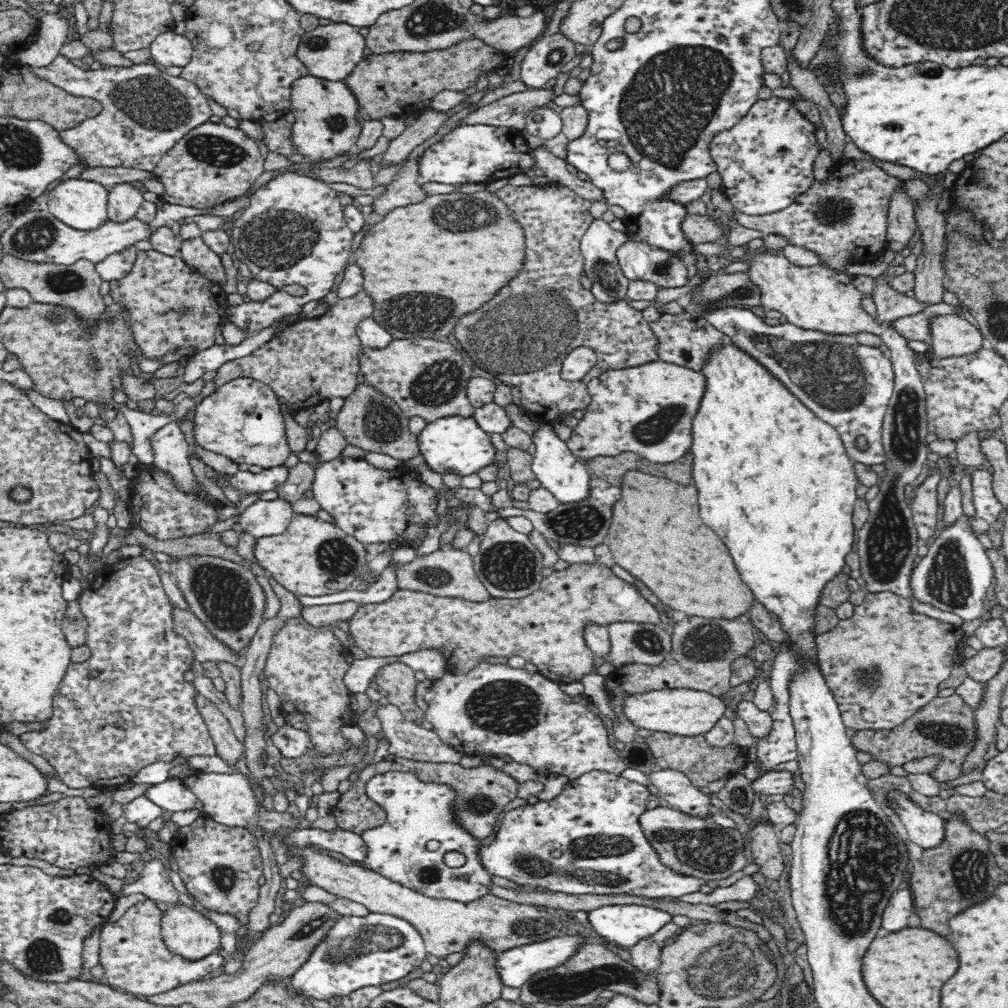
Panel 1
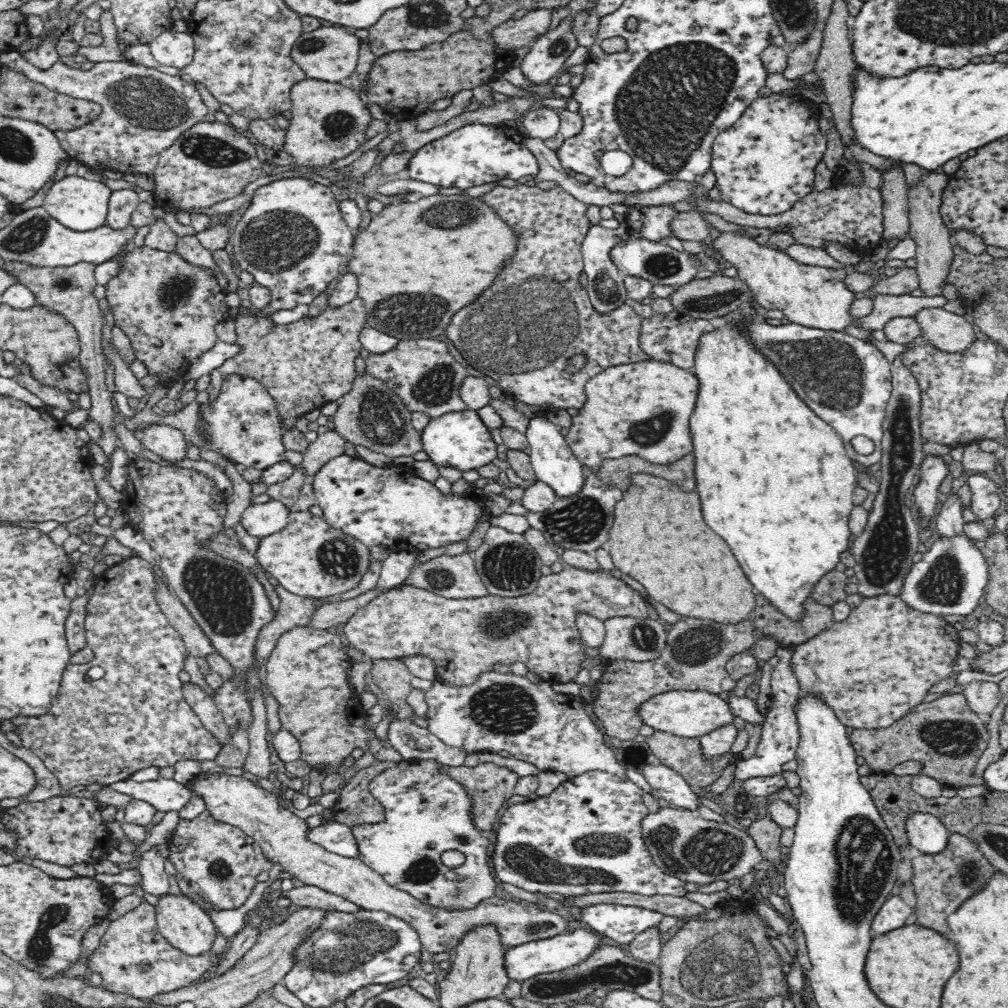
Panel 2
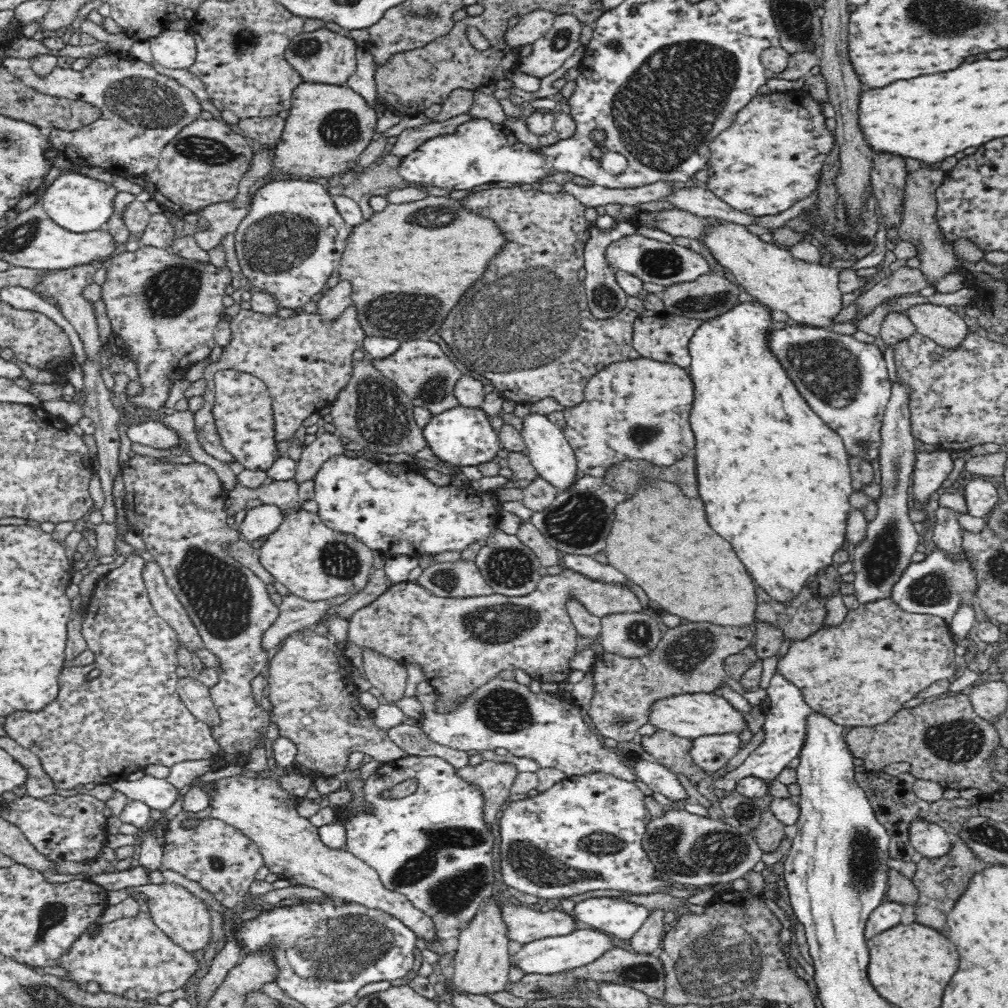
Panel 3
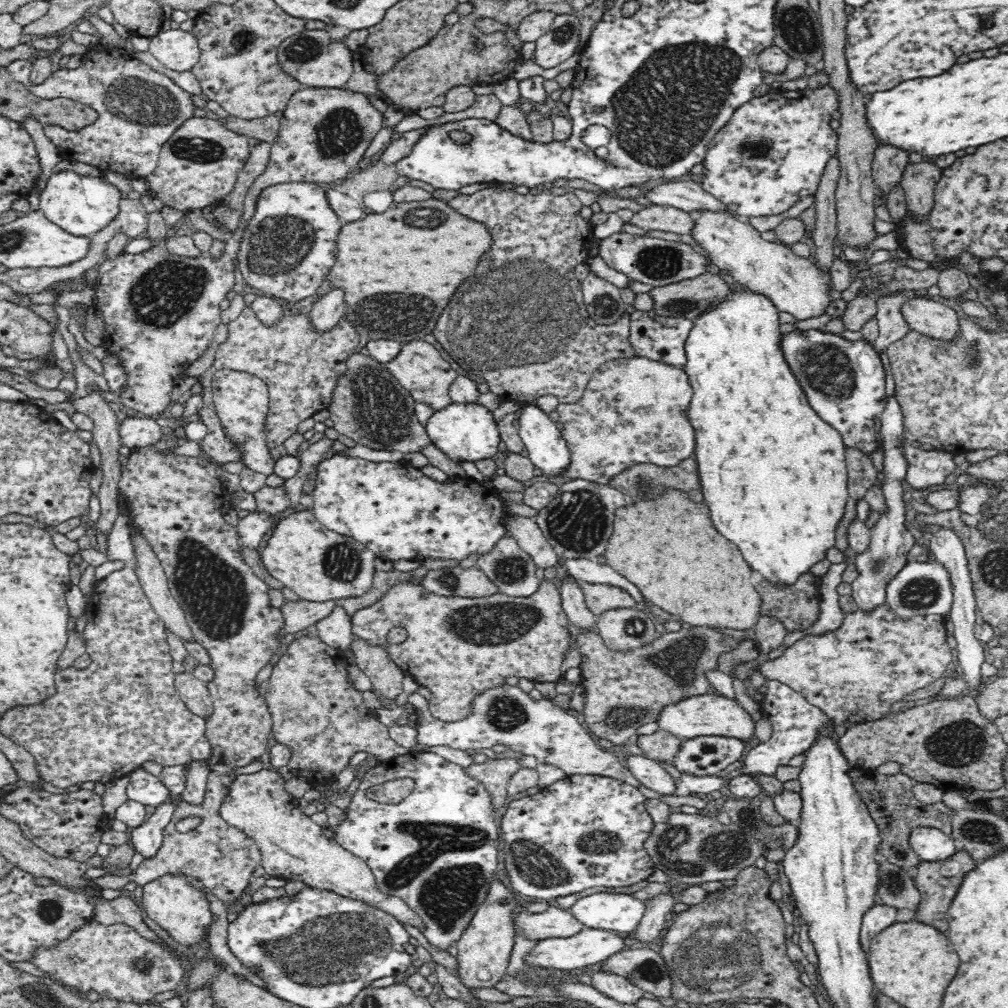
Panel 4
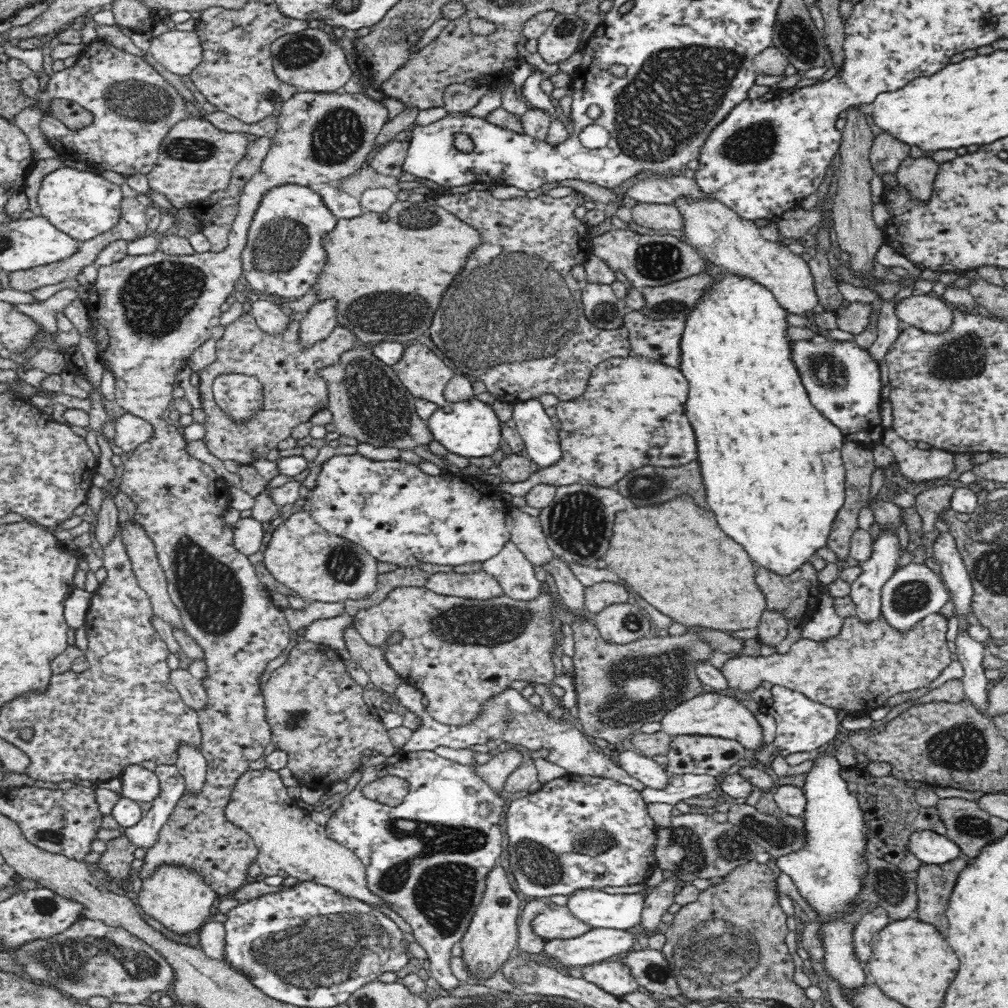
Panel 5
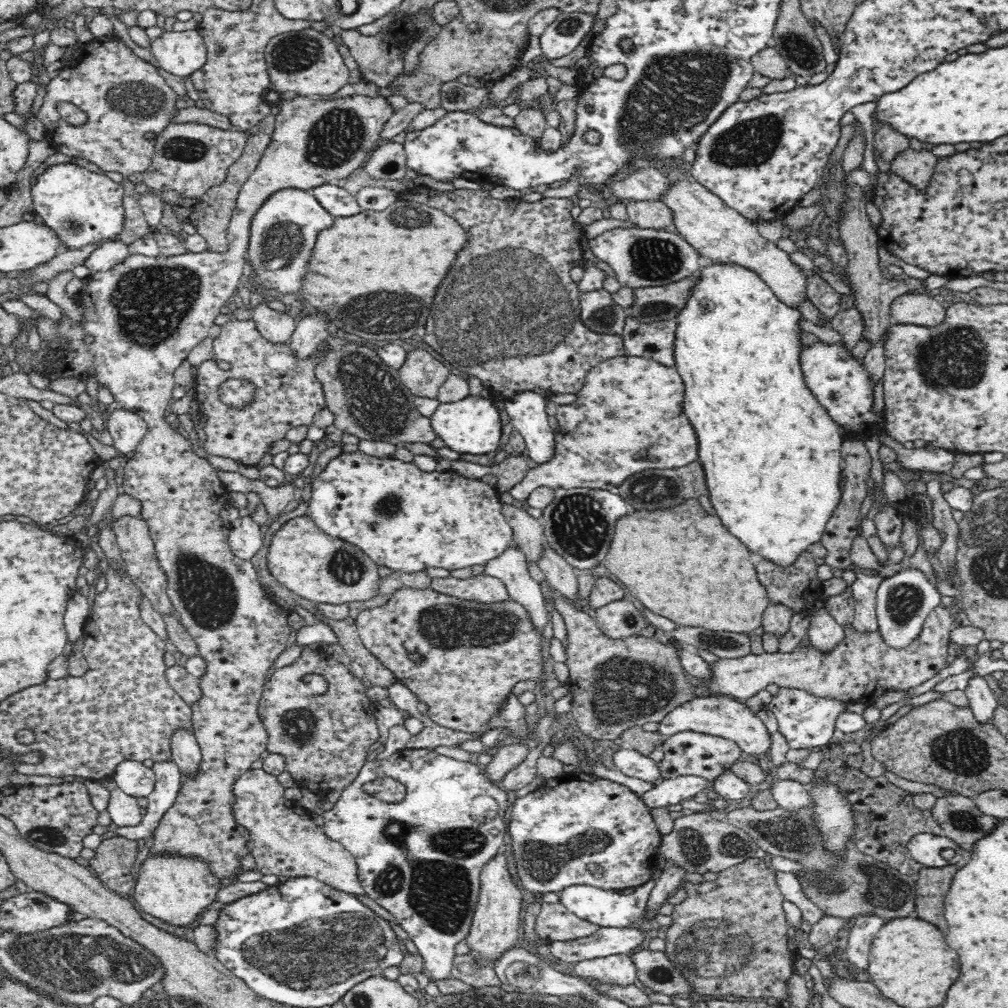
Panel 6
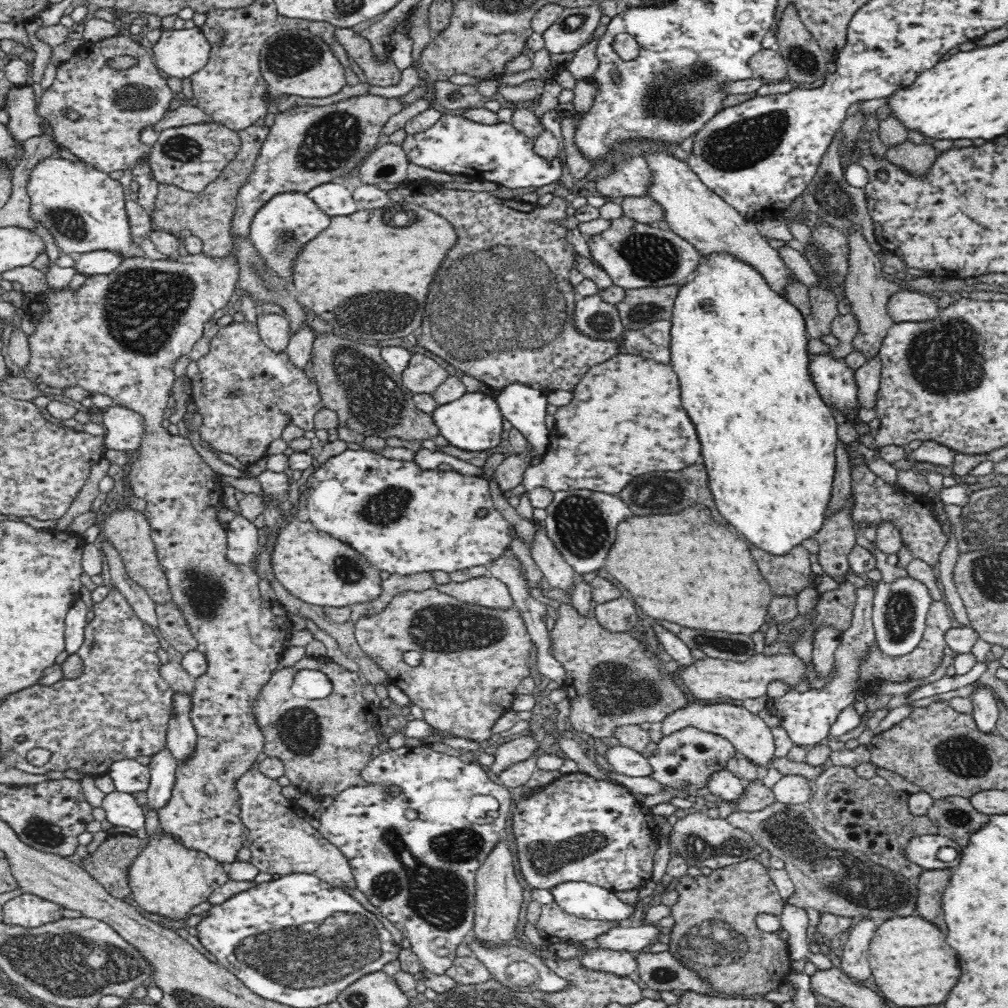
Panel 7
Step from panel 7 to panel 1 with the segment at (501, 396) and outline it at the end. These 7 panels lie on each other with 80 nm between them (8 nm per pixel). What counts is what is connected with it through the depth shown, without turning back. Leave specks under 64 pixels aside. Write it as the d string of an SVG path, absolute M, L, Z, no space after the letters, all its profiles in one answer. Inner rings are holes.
M553 423L538 424L533 436L530 436L535 450L532 454L531 469L544 488L562 502L578 502L588 498L588 484L592 477L586 464L577 460L574 453L568 448L567 442L560 439L554 432Z

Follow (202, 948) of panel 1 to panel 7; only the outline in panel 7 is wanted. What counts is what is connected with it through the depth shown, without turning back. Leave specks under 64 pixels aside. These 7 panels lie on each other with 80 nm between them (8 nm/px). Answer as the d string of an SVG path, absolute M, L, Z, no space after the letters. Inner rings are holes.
M156 830L130 862L127 884L131 891L130 901L146 912L184 920L194 906L206 903L213 890L228 880L224 863L201 850L186 848L174 835Z

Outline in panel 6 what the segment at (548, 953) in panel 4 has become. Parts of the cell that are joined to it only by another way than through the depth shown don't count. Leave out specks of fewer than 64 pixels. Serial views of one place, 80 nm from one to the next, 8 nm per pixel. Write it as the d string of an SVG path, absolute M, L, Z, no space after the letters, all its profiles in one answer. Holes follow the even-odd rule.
M600 927L596 934L573 941L548 942L548 950L561 964L571 966L588 958L631 954L646 942L648 930L631 927Z

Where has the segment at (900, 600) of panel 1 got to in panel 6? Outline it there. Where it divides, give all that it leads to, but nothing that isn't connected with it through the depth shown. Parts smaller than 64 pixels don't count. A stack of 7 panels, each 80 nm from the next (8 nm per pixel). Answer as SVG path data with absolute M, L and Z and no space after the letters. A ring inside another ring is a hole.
M938 604L928 613L915 641L902 650L888 647L878 630L871 633L854 633L848 625L842 642L829 653L820 653L810 645L805 649L797 647L789 653L776 651L757 655L750 653L742 658L719 658L716 662L708 664L710 678L698 680L709 695L722 695L738 701L756 696L766 689L768 684L778 684L782 688L807 690L814 696L871 706L874 700L885 692L905 691L918 686L936 676L948 665L952 659L948 655L949 634L954 628L951 609L952 606Z

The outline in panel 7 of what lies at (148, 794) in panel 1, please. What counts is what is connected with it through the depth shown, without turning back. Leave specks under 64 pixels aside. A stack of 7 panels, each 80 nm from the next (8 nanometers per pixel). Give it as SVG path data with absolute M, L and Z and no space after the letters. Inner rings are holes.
M134 759L114 762L108 774L114 781L116 790L124 793L142 792L150 785L150 772L147 766L138 764Z

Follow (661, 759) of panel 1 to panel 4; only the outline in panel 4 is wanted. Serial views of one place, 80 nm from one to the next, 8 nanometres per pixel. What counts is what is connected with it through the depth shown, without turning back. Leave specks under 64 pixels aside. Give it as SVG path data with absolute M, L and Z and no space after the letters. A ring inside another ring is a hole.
M660 728L653 734L640 735L634 740L644 756L658 762L672 763L680 746L678 737Z

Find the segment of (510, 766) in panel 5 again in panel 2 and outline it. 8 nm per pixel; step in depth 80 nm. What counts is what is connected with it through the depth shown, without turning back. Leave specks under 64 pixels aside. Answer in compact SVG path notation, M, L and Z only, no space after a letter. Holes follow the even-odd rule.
M486 762L486 764L478 764L478 766L458 766L453 768L452 766L446 766L446 773L450 774L450 777L454 778L454 781L462 783L462 786L466 788L466 791L472 795L474 799L473 808L474 823L480 831L488 833L494 828L496 824L496 818L498 818L498 810L505 805L506 801L514 794L519 775L508 768L503 768L492 764L492 762Z

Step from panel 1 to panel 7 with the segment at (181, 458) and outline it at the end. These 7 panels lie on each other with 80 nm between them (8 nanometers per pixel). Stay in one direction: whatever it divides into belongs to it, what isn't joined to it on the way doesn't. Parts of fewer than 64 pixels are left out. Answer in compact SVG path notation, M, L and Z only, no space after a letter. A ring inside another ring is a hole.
M113 404L103 412L106 450L136 450L145 433L145 419L134 410Z

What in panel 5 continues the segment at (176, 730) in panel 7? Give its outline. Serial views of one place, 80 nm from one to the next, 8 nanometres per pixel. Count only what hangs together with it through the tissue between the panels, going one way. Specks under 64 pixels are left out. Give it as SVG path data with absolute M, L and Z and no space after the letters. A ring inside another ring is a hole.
M180 742L175 766L185 781L188 793L198 793L206 782L207 761L198 746Z

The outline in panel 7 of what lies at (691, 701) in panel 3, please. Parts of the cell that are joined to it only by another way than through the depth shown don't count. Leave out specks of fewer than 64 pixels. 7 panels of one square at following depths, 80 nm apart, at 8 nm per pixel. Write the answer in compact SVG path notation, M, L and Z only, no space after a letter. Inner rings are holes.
M695 700L689 705L686 704L684 708L669 714L659 726L663 736L668 736L672 732L676 732L676 730L682 730L686 726L695 726L700 730L719 734L730 741L730 744L732 744L737 752L746 756L746 759L757 767L768 769L772 765L772 760L775 758L776 748L774 747L774 737L770 732L770 727L762 721L761 717L748 711L743 706L718 704L716 702L706 705L703 703L700 704L700 701Z

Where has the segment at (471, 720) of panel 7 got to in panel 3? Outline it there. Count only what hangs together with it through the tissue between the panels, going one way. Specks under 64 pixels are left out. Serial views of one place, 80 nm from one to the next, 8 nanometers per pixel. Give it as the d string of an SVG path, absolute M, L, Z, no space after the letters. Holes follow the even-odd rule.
M562 568L558 575L541 577L534 592L517 597L498 593L470 598L439 597L417 582L394 583L374 602L351 615L348 636L349 641L359 647L381 652L402 665L420 665L424 671L424 680L433 687L436 695L434 711L451 713L474 689L498 677L503 670L523 670L532 679L540 682L558 683L566 680L571 671L568 660L576 654L576 640L579 635L565 606L568 596L575 596L576 600L597 617L620 612L644 612L630 588L590 580L572 569Z

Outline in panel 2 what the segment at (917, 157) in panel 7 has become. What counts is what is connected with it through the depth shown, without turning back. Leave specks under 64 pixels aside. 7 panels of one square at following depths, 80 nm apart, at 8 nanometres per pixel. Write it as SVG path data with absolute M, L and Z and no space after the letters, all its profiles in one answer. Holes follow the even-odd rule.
M942 170L936 171L923 171L922 176L915 184L908 186L908 221L910 221L910 228L906 232L904 238L912 239L916 243L916 271L918 277L920 277L920 289L926 293L926 297L943 295L943 287L947 284L948 274L954 258L953 244L950 243L950 231L946 229L942 216L940 216L940 206L942 203L942 190L946 188L946 182L948 182L949 175L942 172Z

